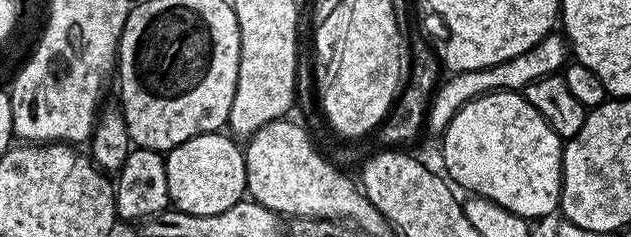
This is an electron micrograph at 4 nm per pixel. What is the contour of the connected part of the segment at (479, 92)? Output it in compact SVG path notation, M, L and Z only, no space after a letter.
M551 34L540 38L532 50L524 54L516 54L516 58L505 60L499 64L494 64L490 68L481 68L475 72L460 72L451 75L441 81L440 87L435 95L434 103L430 106L428 117L429 131L435 134L445 132L452 122L452 118L468 101L474 100L478 96L484 96L488 92L505 90L508 92L522 92L532 82L536 82L545 76L559 75L568 63L568 45L561 35Z

